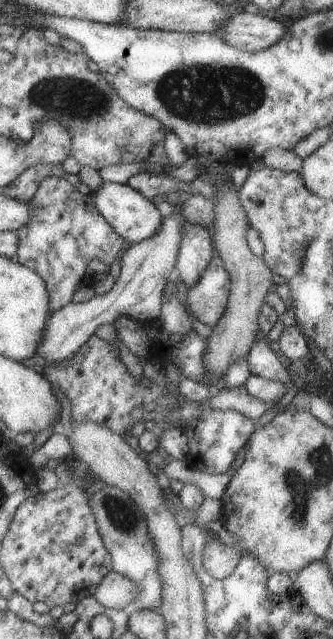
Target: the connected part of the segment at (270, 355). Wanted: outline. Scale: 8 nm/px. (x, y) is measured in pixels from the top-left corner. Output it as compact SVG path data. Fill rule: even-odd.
M259 331L256 341L251 345L250 351L245 356L250 374L283 383L287 380L288 372L285 372L285 366L277 360L275 353L261 340L263 337L265 335Z

